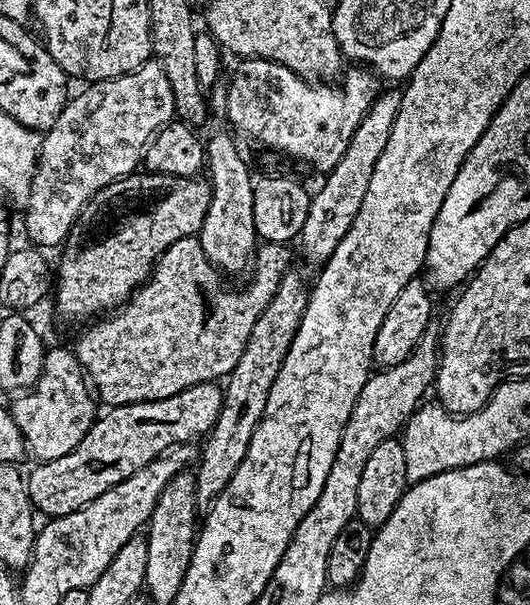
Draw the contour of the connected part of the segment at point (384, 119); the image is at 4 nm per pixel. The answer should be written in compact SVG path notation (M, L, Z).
M389 89L378 92L375 103L363 115L359 127L355 127L355 135L351 135L351 143L347 143L347 151L343 151L339 163L330 173L324 174L317 193L312 194L307 211L307 220L301 228L299 244L301 253L314 267L324 265L327 259L339 247L343 235L351 231L351 223L355 223L355 215L359 215L359 207L363 203L363 195L367 195L367 186L371 183L371 174L375 171L375 163L379 163L379 155L383 155L383 147L387 147L387 139L391 139L391 127L395 127L395 119L399 115L401 93Z

